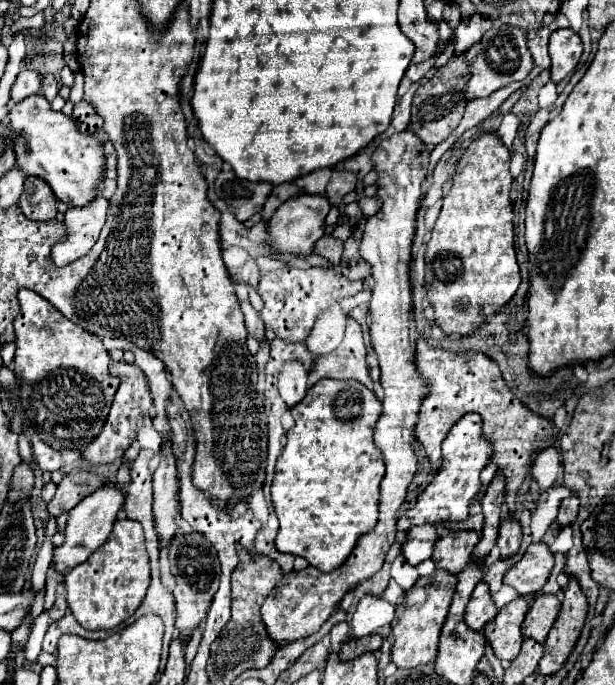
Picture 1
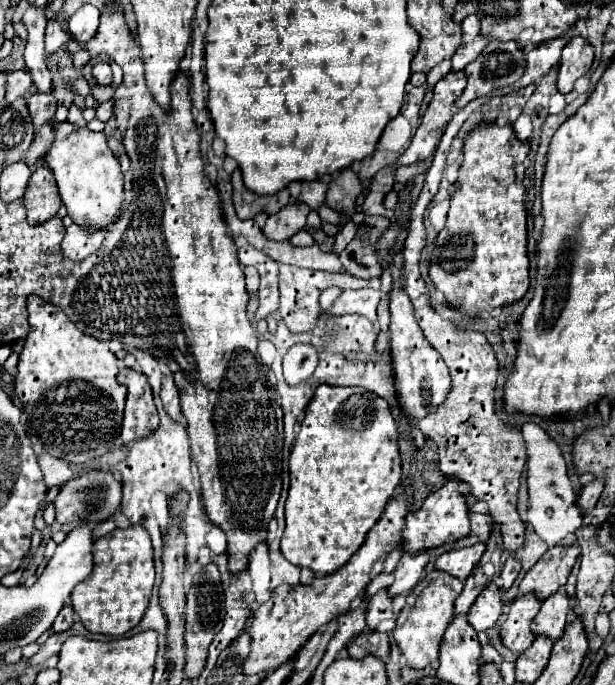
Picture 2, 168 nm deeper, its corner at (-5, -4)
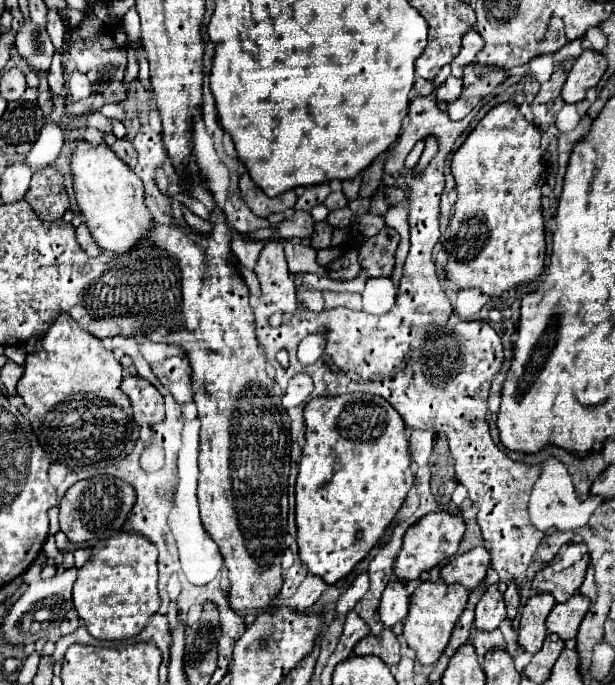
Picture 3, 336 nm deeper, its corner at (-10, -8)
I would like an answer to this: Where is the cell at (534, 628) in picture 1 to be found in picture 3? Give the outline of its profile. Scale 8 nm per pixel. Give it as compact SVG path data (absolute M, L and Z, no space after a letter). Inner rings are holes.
M575 593L565 603L557 603L547 617L549 633L559 633L565 641L575 639L579 625L583 621L583 617L587 615L589 605L591 605L591 601L581 593Z

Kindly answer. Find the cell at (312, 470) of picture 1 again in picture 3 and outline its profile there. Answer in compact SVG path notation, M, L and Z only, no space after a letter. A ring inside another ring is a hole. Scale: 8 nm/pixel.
M347 393L337 397L315 397L305 405L305 447L297 475L297 545L299 559L309 573L319 575L327 585L347 577L353 567L379 543L385 529L401 509L415 483L411 471L409 443L399 413L379 395Z

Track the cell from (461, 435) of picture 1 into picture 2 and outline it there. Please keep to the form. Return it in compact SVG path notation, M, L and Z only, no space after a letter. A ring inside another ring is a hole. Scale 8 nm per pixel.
M450 477L436 493L428 495L424 505L414 511L414 517L406 515L406 529L402 533L404 537L404 549L410 553L416 553L420 549L438 547L442 543L452 543L460 537L466 537L470 533L470 519L468 519L468 505L466 497L458 491L460 481L456 477Z

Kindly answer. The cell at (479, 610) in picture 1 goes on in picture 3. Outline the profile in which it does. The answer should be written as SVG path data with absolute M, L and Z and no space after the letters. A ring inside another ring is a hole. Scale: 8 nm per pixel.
M487 585L483 597L475 605L475 627L493 631L505 619L505 603L497 585Z

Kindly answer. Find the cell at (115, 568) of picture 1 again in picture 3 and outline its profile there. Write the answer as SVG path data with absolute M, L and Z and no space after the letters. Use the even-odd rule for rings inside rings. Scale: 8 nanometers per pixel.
M121 531L93 547L89 561L79 569L73 587L73 605L95 639L129 639L159 609L157 549L143 535Z

